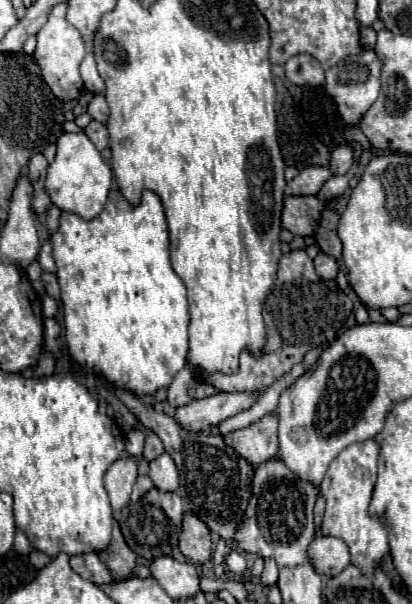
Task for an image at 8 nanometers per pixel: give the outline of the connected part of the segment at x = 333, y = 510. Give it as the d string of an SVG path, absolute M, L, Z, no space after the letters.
M374 439L354 443L346 447L328 467L328 473L320 485L320 493L326 497L326 511L322 521L322 535L338 537L350 547L350 563L362 573L374 575L376 567L388 555L388 535L384 525L368 515L370 497L376 483L378 445Z

